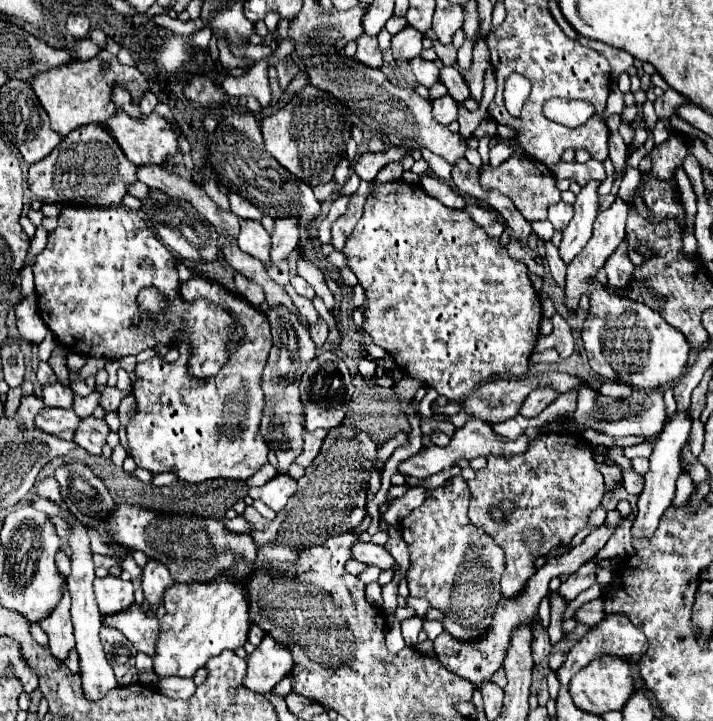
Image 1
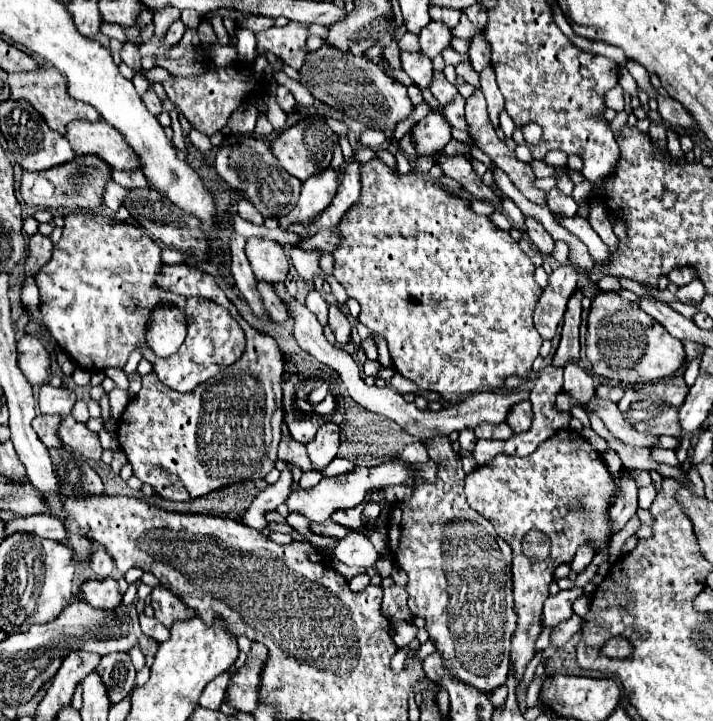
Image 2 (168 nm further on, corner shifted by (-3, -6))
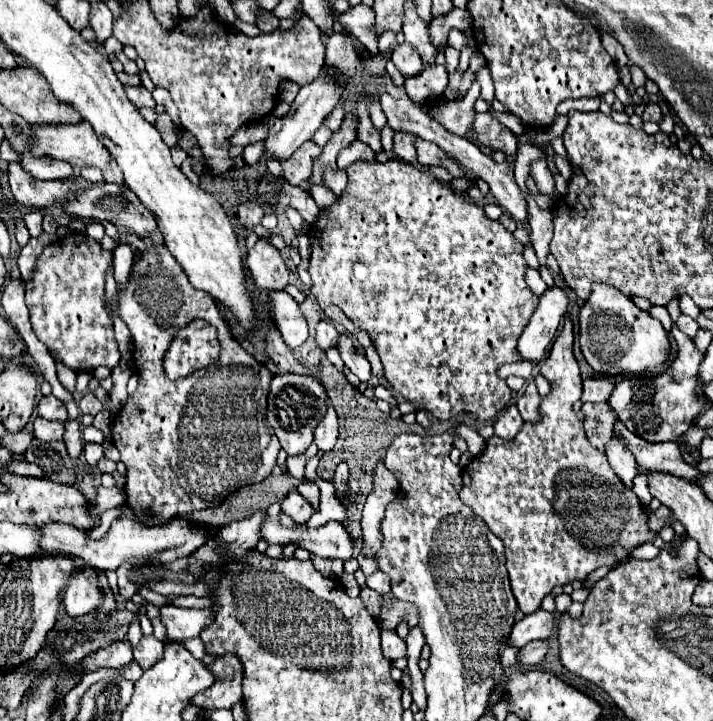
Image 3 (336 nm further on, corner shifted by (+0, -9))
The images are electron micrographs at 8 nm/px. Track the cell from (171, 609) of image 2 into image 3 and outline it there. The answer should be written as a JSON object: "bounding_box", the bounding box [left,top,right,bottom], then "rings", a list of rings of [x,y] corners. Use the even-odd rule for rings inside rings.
{"bounding_box":[160,604,208,642],"rings":[[[174,604],[160,606],[160,620],[166,626],[168,640],[184,642],[200,634],[200,628],[208,624],[208,612],[204,610],[186,610]]]}

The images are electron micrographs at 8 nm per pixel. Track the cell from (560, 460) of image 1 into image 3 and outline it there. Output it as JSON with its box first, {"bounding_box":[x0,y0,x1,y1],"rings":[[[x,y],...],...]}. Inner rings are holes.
{"bounding_box":[460,314,654,614],"rings":[[[566,314],[564,328],[554,342],[550,356],[540,368],[540,374],[552,386],[552,392],[540,404],[540,422],[524,424],[520,434],[510,442],[504,442],[498,436],[490,436],[486,450],[476,456],[466,466],[466,470],[462,470],[462,478],[470,478],[472,484],[462,486],[460,500],[470,506],[474,514],[480,516],[488,524],[488,528],[504,542],[512,592],[518,608],[524,614],[536,612],[542,604],[542,598],[552,592],[554,586],[584,580],[596,568],[610,566],[628,558],[634,546],[652,542],[654,538],[654,532],[650,532],[646,526],[646,514],[642,512],[640,500],[634,496],[632,490],[624,488],[624,484],[616,480],[606,454],[602,454],[588,442],[582,426],[582,414],[572,410],[574,402],[578,402],[582,396],[582,378],[572,346],[574,324],[570,314]]]}

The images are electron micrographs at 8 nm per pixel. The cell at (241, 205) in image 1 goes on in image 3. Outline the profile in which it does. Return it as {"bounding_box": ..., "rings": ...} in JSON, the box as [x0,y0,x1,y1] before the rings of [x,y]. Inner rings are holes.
{"bounding_box":[238,200,264,228],"rings":[[[250,200],[250,202],[244,202],[240,204],[238,208],[238,216],[240,216],[240,222],[248,228],[252,226],[258,226],[262,216],[264,216],[264,206],[258,202],[258,200]]]}

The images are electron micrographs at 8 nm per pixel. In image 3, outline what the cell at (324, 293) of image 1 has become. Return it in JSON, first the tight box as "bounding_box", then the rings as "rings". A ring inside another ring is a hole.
{"bounding_box":[338,334,370,382],"rings":[[[340,334],[338,336],[338,350],[340,350],[340,356],[344,360],[344,364],[362,380],[362,382],[368,382],[370,380],[370,362],[358,354],[354,342],[346,336],[346,334]]]}

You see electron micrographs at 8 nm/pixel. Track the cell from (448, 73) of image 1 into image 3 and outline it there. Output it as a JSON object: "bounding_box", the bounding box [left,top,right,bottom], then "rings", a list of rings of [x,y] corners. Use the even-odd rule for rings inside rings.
{"bounding_box":[404,66,448,102],"rings":[[[426,66],[424,72],[420,72],[420,76],[406,78],[404,88],[414,102],[424,102],[432,94],[442,96],[446,84],[448,84],[448,72],[444,66]]]}

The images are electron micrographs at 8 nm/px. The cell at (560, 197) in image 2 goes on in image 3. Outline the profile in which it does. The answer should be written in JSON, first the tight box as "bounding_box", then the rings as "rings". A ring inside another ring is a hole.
{"bounding_box":[530,160,556,196],"rings":[[[546,160],[534,162],[534,164],[530,166],[530,174],[532,174],[532,178],[534,178],[540,194],[544,194],[544,196],[554,196],[554,192],[556,192],[556,188],[554,188],[554,178],[552,178],[552,174],[550,174],[548,168],[546,168]]]}

